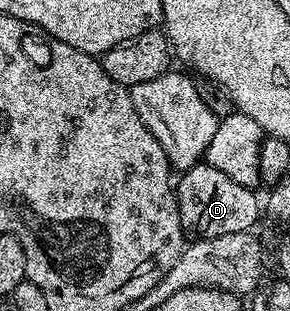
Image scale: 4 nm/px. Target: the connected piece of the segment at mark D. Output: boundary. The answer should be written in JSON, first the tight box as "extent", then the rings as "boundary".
{"extent":[176,163,260,238],"boundary":[[[205,163],[193,165],[179,177],[182,178],[176,181],[178,214],[183,230],[191,238],[249,233],[255,228],[253,225],[258,221],[258,209],[260,213],[260,197],[257,197],[259,194],[255,190],[228,179],[224,171],[216,171],[216,167]]]}

